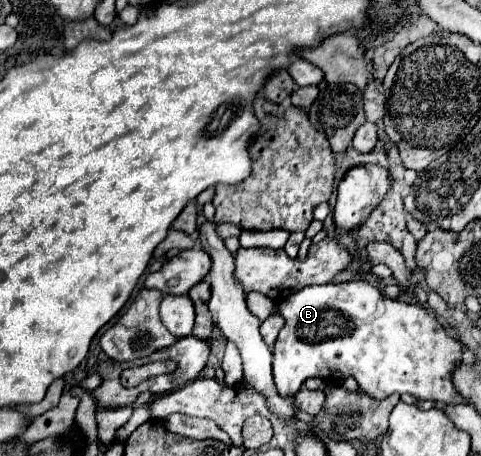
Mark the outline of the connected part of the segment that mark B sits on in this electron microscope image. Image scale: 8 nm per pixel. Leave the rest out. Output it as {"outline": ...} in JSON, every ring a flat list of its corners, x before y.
{"outline":[[357,280,357,282,345,282,345,284,307,286,307,288,299,290,299,292,295,292,295,294,287,296,283,302,279,302,279,314,283,316,285,326,283,326,283,330,279,332,277,342,295,342,295,344,297,344,297,352,301,352,301,356,297,356,297,358,273,358,273,378,275,378,275,386,277,386,279,396,283,396,283,398,295,396,295,394,299,392,299,388,303,386,303,382,305,382,307,378,311,378,311,376,313,376,313,378,322,379,333,378,333,376,335,376,335,380,341,378,341,376,343,376,343,378,353,376,353,378,357,380,359,388,361,388,367,396,371,396,371,398,375,398,375,400,383,400,383,398,387,398,387,396,391,396,391,394,405,394,405,392,407,392,407,394,411,394,411,396,415,396,415,398,419,398,419,400,435,400,435,402,443,402,443,404,463,402,463,398,461,398,461,396,457,394,457,390,453,388,451,372,453,372,455,364,461,362,461,356,463,356,465,348,463,348,455,338,451,338,451,336,443,330,443,326,437,322,437,318,431,316,431,314,429,314,423,306,419,306,419,304,407,304,407,302,391,300,391,298,383,296,375,286,371,286,371,284,363,282,363,280]]}

